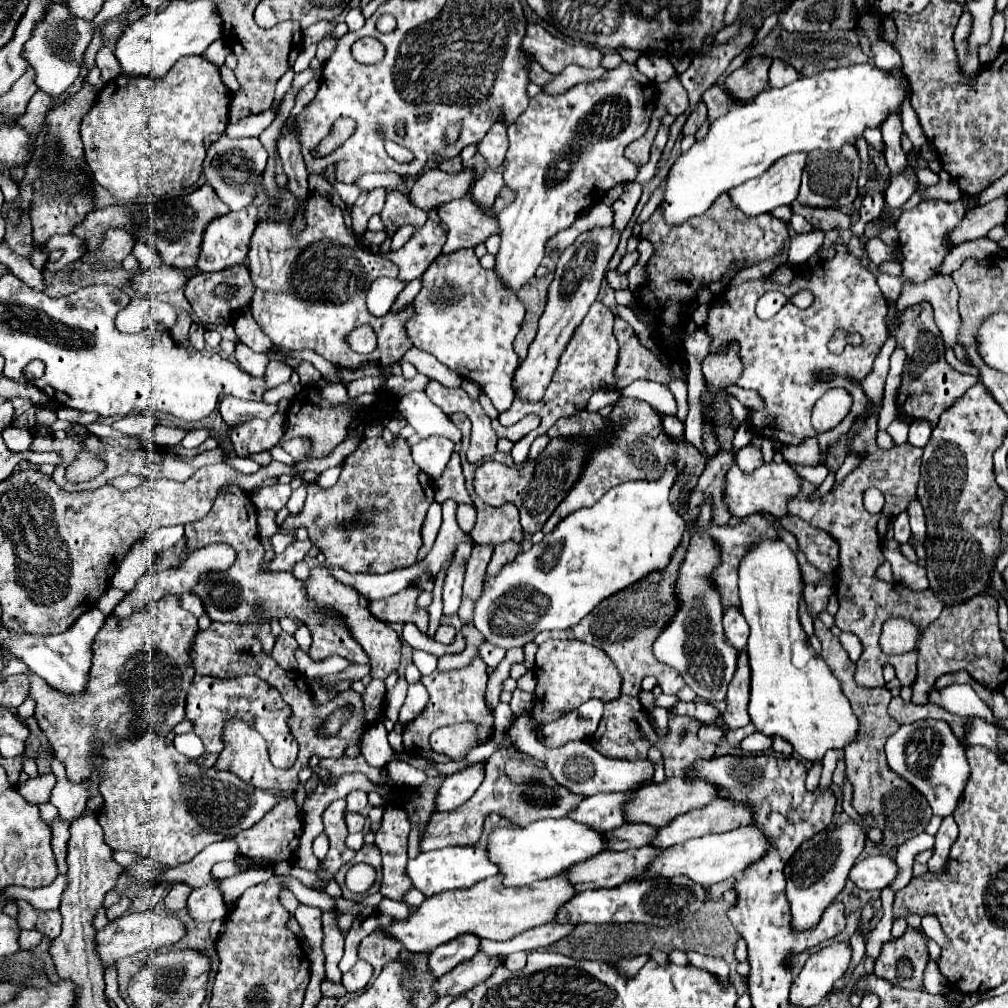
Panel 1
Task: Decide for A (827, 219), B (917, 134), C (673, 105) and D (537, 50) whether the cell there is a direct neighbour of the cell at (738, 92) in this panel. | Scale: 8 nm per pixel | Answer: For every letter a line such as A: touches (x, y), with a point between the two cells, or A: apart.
A: apart
B: apart
C: apart
D: apart

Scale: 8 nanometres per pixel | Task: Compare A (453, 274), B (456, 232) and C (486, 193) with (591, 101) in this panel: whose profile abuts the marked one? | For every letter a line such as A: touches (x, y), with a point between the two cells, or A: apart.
A: touches (503, 281)
B: touches (498, 224)
C: touches (503, 175)

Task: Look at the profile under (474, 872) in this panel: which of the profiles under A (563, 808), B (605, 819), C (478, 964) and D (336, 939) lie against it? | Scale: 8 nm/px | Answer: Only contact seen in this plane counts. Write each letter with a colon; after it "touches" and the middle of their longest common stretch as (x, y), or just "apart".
A: touches (448, 846)
B: apart
C: apart
D: apart

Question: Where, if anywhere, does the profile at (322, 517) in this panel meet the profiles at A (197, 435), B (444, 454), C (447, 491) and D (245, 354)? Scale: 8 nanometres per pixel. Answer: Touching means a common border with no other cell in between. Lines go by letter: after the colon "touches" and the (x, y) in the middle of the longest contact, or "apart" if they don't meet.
A: apart
B: touches (418, 466)
C: touches (434, 490)
D: apart

